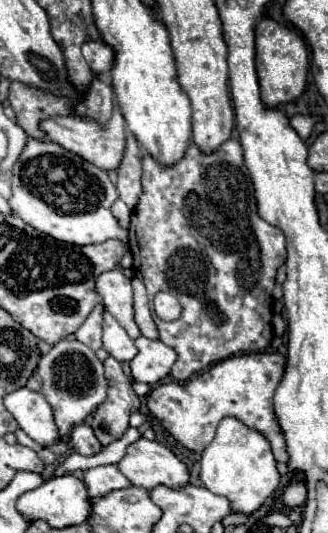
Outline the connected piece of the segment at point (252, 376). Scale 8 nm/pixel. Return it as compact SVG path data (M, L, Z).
M277 353L237 354L207 371L199 373L187 383L161 383L147 397L147 407L151 415L187 449L203 453L203 449L213 441L217 423L223 417L237 417L247 427L261 431L269 441L277 461L289 463L287 443L279 427L277 415L273 415L273 393L283 377L285 357Z

